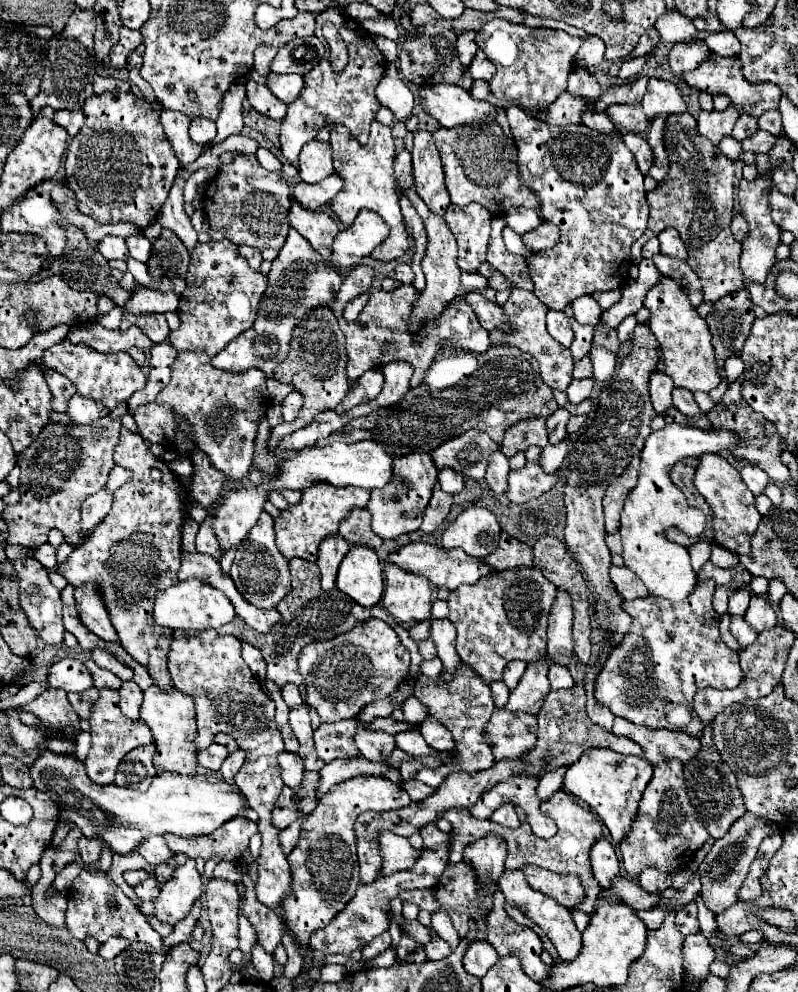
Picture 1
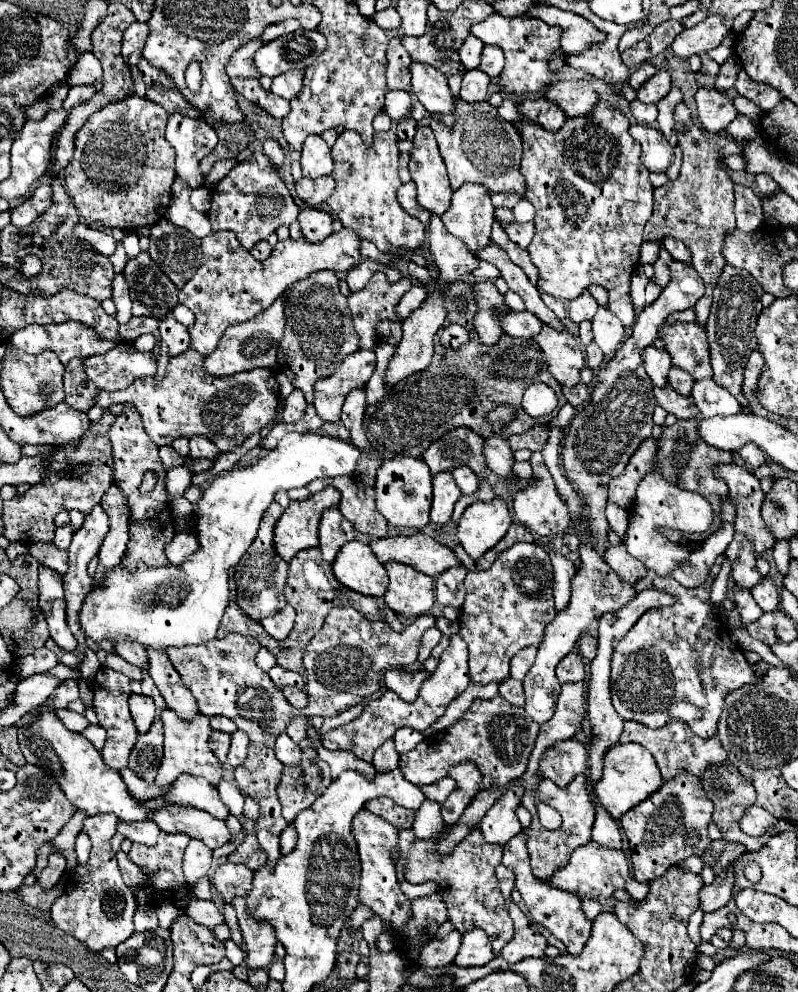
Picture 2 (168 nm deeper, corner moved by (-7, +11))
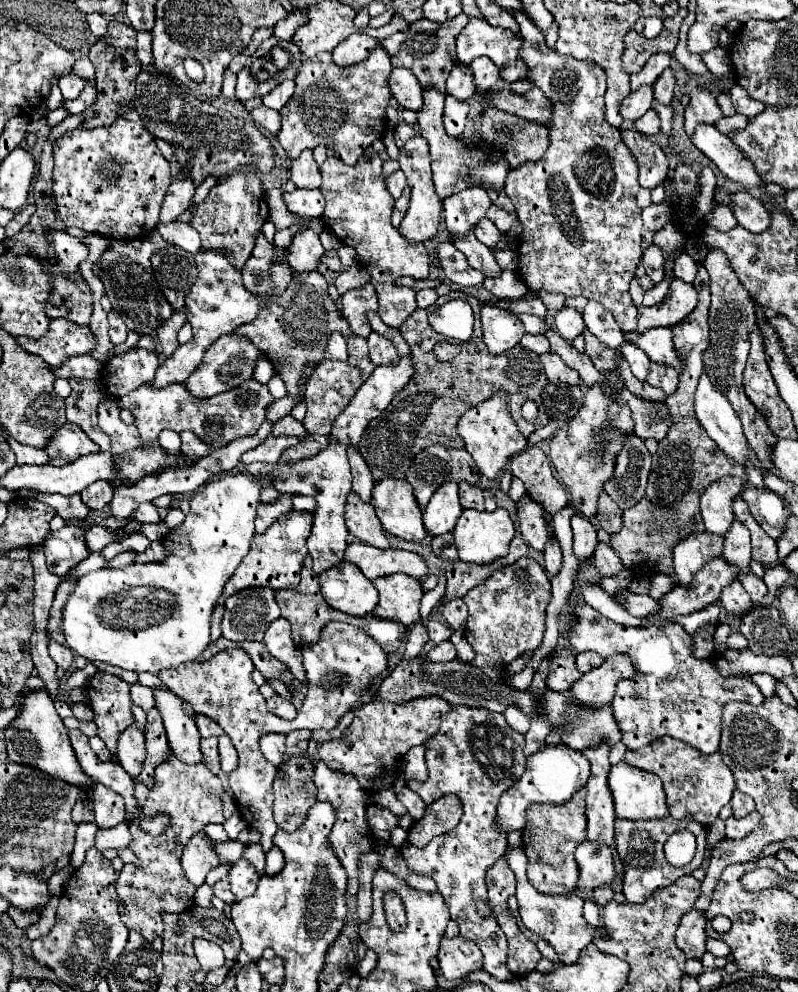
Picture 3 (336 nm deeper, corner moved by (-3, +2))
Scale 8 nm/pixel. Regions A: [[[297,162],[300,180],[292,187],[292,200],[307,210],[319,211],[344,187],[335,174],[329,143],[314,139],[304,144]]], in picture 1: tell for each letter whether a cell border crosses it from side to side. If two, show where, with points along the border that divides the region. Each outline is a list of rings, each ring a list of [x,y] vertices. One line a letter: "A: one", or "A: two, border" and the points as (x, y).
A: two, border (334, 174), (327, 175), (320, 181), (313, 183), (300, 181)

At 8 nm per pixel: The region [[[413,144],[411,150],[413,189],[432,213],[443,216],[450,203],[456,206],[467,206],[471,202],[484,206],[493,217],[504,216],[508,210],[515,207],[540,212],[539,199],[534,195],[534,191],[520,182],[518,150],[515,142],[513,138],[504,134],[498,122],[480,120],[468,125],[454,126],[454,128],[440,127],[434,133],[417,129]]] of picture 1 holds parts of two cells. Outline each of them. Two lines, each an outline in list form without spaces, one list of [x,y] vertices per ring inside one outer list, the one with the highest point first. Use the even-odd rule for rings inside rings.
[[[480,120],[454,128],[440,127],[432,136],[439,150],[445,190],[448,191],[451,204],[467,206],[471,202],[477,202],[493,217],[504,216],[508,210],[515,207],[540,212],[539,199],[534,195],[534,191],[520,182],[515,142],[504,134],[498,122]]]
[[[417,129],[413,144],[413,189],[432,213],[443,216],[451,200],[445,190],[444,170],[432,133]]]

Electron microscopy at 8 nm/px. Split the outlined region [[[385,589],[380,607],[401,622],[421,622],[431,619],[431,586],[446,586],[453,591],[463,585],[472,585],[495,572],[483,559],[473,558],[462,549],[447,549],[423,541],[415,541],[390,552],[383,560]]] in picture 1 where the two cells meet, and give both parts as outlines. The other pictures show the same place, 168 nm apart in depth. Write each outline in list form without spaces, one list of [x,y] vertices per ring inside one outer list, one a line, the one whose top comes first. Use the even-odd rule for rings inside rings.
[[[423,541],[411,542],[406,546],[402,546],[399,550],[390,552],[383,562],[384,564],[398,566],[401,570],[405,570],[406,573],[424,576],[429,580],[431,586],[446,586],[451,591],[463,585],[476,584],[476,582],[480,581],[480,578],[488,576],[490,572],[495,572],[493,568],[484,564],[483,559],[468,556],[462,549],[440,548]]]
[[[383,565],[385,589],[380,607],[401,622],[431,619],[432,590],[424,576],[406,573],[398,566]]]

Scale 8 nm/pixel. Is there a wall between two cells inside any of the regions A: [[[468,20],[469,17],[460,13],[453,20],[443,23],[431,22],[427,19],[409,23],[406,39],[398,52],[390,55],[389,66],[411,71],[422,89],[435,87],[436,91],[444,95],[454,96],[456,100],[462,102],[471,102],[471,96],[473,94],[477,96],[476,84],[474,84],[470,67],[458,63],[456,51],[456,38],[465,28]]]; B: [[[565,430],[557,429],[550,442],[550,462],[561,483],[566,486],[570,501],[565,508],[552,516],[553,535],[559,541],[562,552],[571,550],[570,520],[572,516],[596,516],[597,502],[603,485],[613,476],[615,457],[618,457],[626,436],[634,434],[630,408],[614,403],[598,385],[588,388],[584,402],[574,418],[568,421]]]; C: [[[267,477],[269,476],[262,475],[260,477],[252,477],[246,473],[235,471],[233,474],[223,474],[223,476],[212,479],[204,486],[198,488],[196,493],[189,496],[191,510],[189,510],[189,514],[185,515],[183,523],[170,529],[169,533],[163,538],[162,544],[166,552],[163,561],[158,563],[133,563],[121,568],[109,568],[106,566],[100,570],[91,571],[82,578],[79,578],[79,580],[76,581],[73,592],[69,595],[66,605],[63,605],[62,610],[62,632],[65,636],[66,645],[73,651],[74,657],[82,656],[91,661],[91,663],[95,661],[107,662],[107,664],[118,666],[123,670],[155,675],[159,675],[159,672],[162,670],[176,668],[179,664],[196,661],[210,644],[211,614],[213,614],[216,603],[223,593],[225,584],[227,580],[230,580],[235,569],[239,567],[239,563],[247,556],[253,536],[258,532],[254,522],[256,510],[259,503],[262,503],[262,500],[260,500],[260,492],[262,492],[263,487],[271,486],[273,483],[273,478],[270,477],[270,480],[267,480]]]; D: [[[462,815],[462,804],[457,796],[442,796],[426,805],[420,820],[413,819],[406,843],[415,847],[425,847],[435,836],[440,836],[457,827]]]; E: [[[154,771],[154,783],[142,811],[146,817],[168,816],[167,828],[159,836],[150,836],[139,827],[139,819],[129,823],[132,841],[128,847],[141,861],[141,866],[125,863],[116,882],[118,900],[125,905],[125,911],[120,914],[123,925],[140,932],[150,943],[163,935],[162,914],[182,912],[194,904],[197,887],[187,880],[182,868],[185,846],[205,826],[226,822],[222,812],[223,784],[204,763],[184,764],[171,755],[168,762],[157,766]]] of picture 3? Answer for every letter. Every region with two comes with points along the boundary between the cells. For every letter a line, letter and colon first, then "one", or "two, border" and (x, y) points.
A: two, border (458, 64), (450, 70), (446, 77), (444, 86), (446, 94)
B: one
C: one
D: one
E: one

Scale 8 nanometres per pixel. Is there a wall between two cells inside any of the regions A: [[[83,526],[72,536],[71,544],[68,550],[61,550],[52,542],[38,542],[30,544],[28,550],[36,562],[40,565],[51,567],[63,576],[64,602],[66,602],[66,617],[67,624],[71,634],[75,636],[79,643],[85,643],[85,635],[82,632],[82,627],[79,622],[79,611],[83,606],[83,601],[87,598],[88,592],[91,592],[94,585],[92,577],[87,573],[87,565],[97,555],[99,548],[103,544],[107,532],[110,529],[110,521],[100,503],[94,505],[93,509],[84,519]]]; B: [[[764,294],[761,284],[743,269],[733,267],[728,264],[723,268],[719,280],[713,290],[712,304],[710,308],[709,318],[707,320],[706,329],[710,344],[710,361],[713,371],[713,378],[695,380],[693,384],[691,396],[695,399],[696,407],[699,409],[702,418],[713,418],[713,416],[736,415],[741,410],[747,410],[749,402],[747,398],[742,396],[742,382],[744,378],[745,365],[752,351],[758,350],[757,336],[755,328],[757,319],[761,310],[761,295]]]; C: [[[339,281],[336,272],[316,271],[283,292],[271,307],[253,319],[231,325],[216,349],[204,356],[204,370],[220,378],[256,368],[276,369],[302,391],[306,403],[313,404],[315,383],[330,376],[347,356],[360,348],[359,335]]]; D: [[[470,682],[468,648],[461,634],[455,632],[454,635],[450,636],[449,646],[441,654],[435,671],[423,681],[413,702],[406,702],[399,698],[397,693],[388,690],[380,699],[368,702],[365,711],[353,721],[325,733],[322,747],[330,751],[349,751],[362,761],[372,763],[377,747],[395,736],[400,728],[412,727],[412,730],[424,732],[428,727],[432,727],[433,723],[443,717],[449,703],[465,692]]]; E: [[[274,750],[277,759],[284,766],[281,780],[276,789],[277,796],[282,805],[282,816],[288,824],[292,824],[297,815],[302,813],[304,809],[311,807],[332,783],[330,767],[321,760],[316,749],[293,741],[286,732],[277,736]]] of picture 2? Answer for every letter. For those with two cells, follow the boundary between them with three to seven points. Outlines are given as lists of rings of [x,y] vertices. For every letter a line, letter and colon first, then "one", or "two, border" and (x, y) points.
A: two, border (68, 550), (67, 570), (63, 575)
B: two, border (712, 379), (722, 386), (743, 408)
C: two, border (288, 292), (284, 305), (284, 331), (276, 353), (276, 369)
D: one
E: two, border (303, 746), (298, 765), (284, 766)

